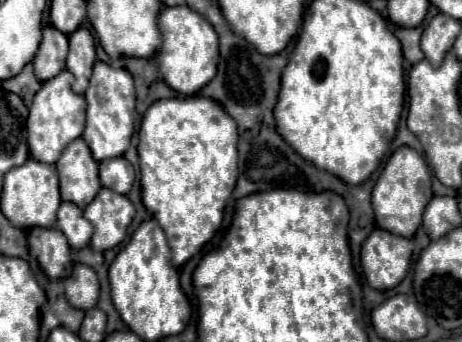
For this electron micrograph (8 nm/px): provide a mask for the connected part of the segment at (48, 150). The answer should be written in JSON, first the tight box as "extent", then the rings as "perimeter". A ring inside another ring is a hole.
{"extent":[28,70,86,164],"perimeter":[[[62,70],[58,76],[46,80],[42,88],[34,94],[30,116],[28,116],[28,148],[30,156],[42,160],[44,164],[54,164],[62,154],[62,148],[76,140],[82,134],[86,122],[86,100],[82,94],[76,94],[70,84],[72,76],[68,70]]]}

